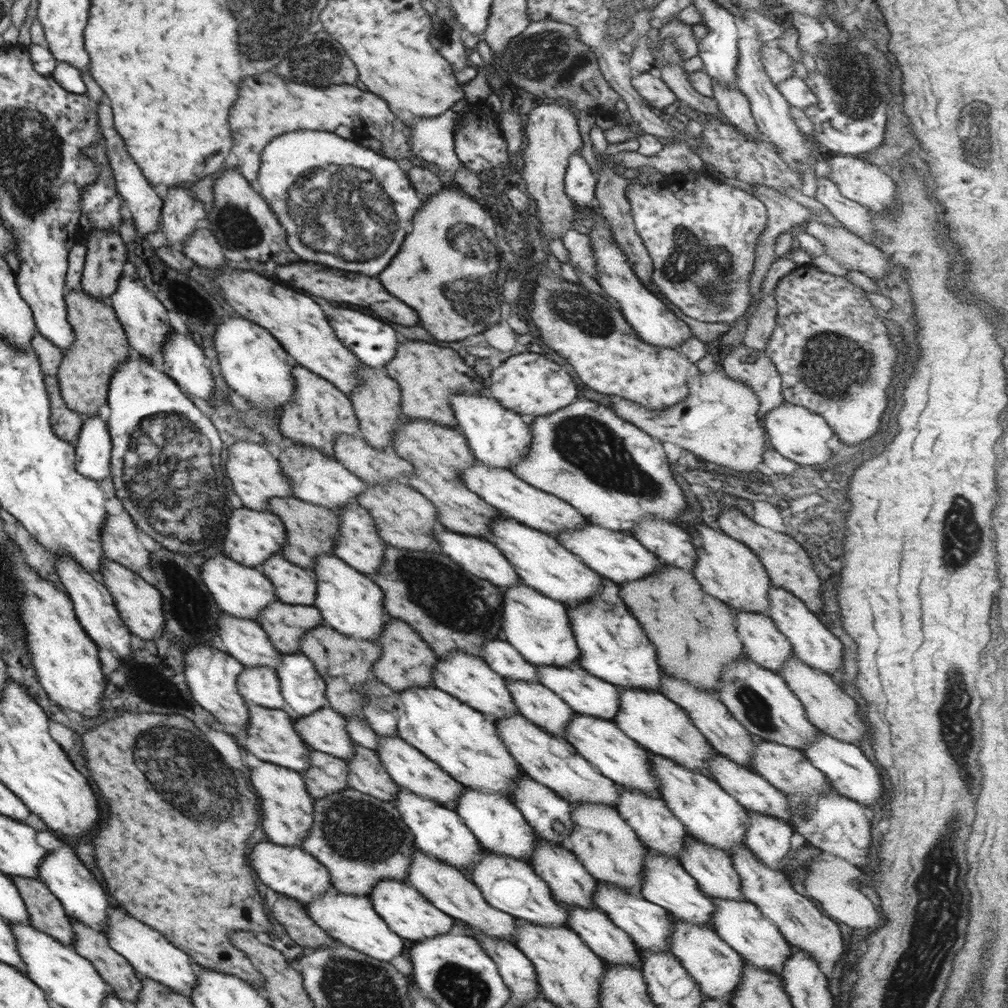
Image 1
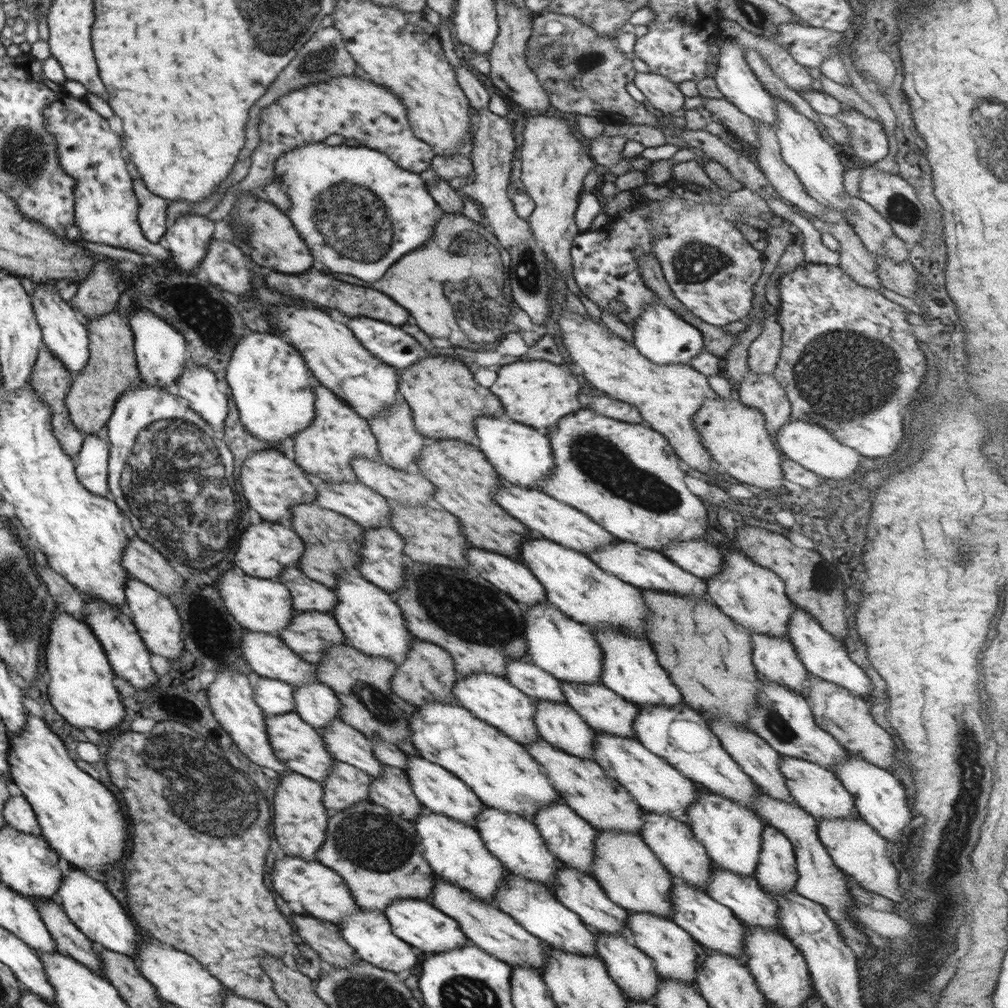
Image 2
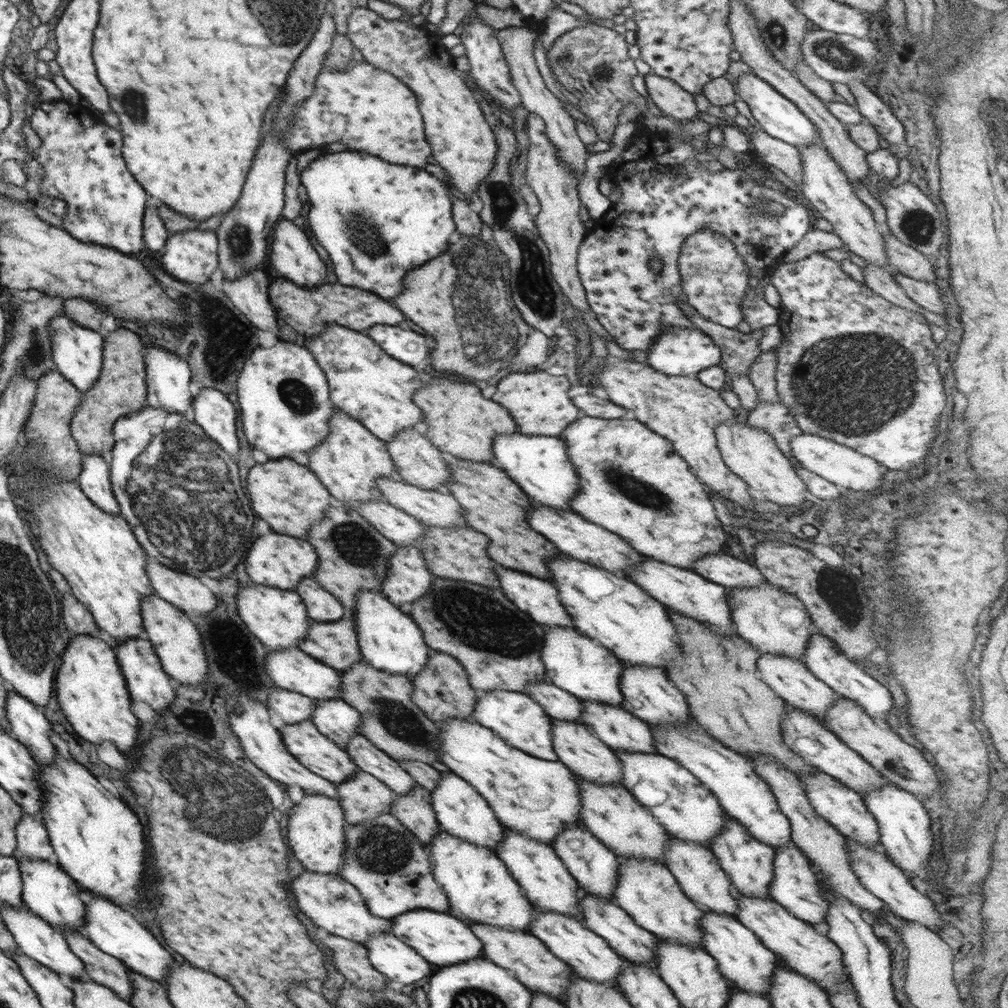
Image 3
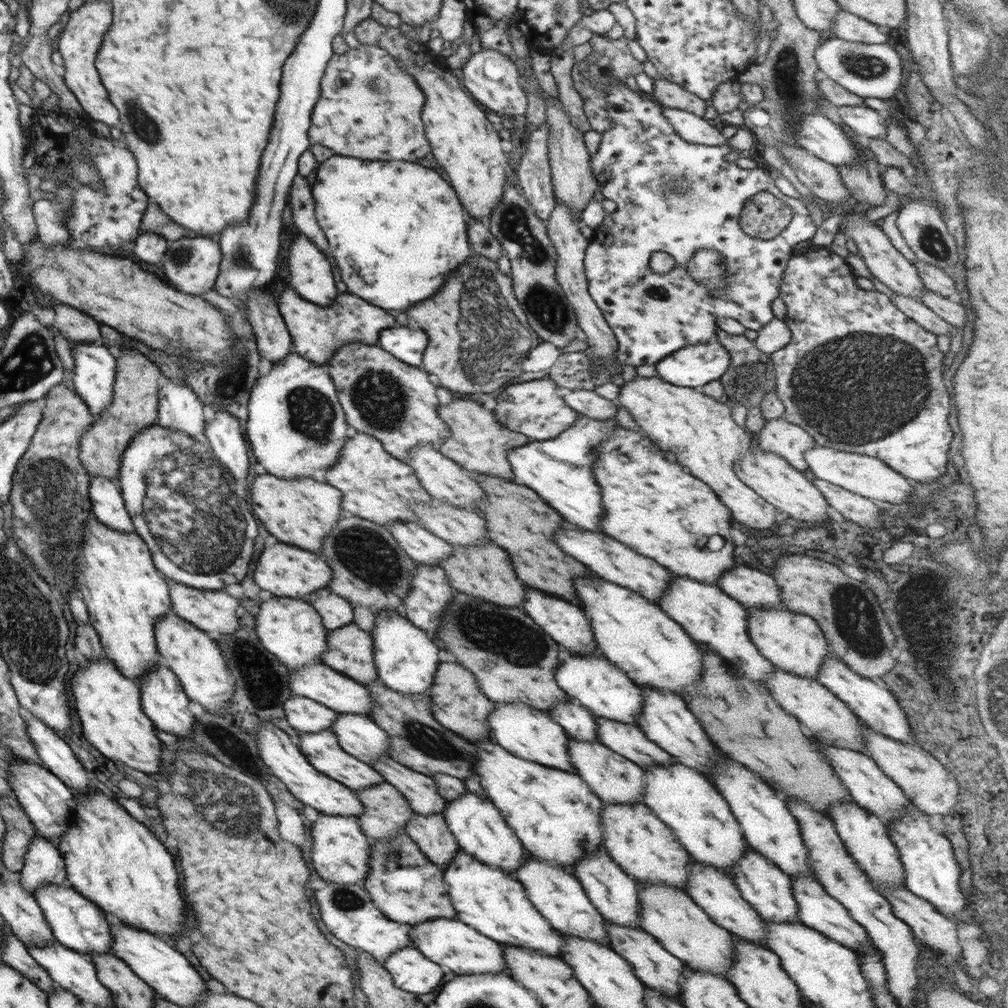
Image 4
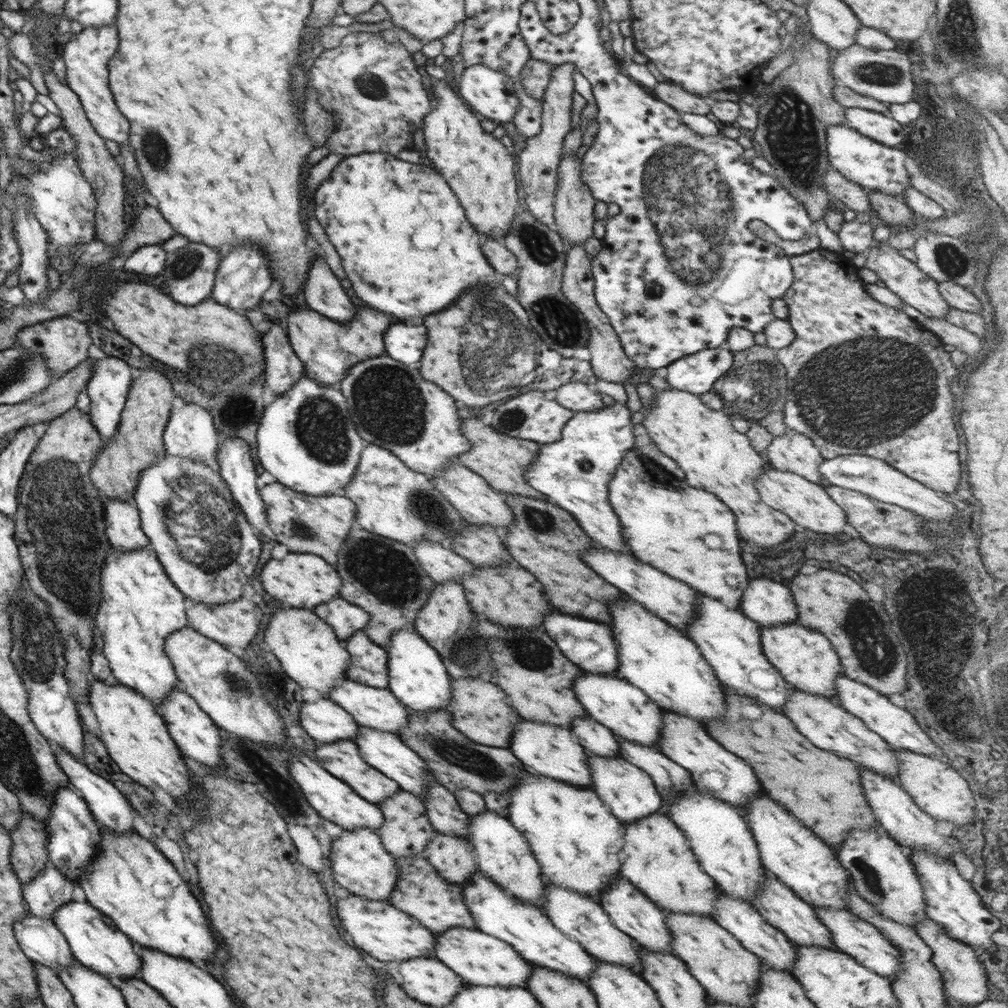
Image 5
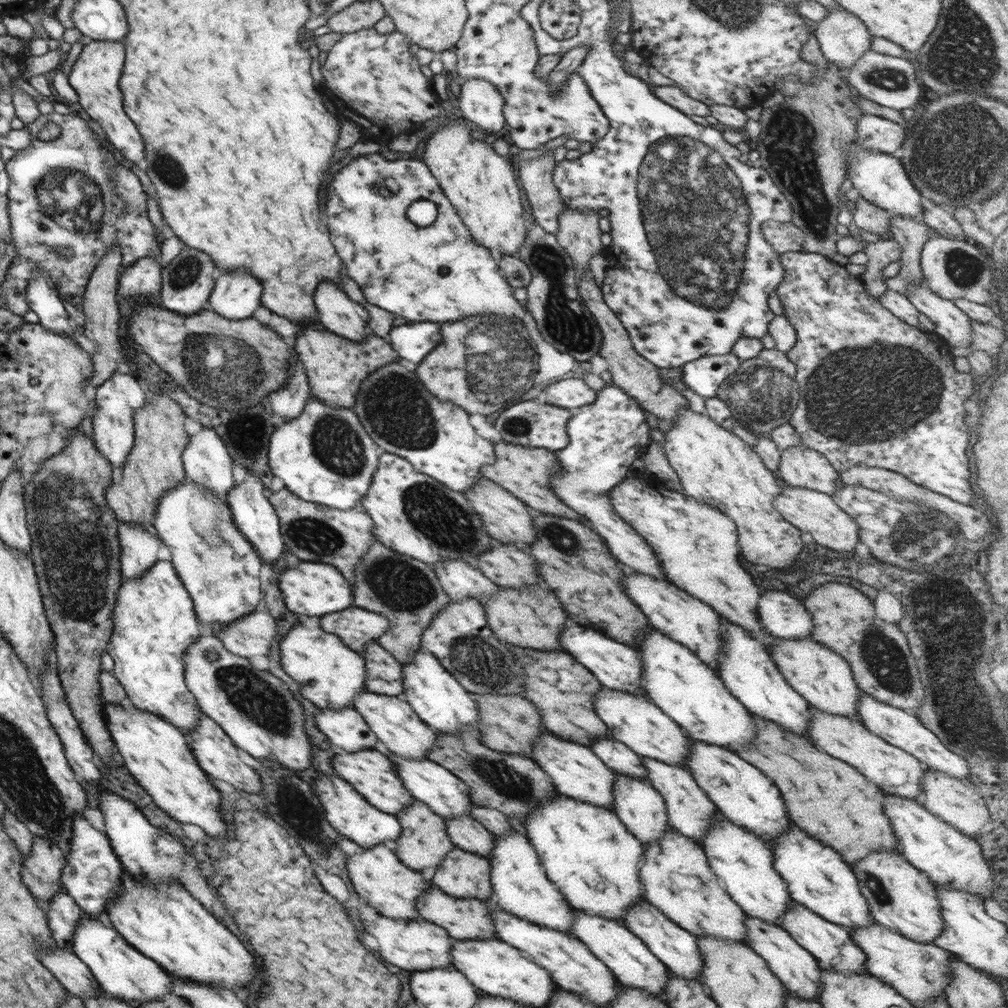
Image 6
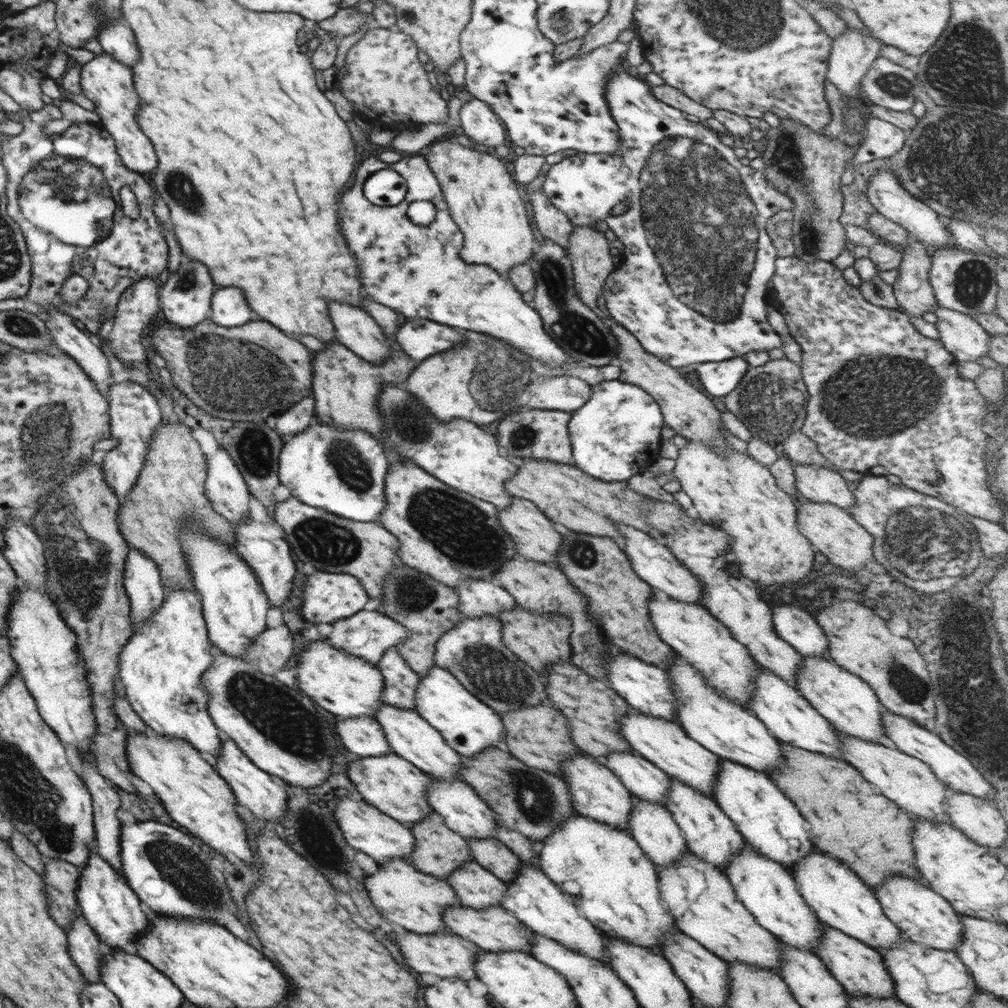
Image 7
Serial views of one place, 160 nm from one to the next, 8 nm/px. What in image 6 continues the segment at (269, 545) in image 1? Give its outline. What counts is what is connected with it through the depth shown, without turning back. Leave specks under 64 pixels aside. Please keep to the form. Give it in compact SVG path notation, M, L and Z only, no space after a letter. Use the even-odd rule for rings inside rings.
M299 562L295 568L287 567L275 579L284 595L285 604L292 613L319 616L344 610L353 604L353 590L343 574L330 564Z

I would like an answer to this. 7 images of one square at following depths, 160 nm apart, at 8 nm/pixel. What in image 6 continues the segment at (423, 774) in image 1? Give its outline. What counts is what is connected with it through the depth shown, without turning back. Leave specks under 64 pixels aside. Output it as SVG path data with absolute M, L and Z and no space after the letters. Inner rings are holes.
M512 831L501 837L495 836L490 861L490 877L494 889L494 902L498 908L526 922L546 926L571 934L574 924L574 910L564 899L564 895L547 878L535 848L527 837L518 831Z

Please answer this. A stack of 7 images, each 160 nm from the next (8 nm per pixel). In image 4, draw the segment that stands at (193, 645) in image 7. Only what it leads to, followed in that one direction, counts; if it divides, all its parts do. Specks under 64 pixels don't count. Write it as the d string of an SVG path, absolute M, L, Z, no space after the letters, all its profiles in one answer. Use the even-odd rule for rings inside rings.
M90 517L84 524L84 542L79 545L79 558L75 560L75 583L88 610L89 623L98 633L105 657L114 661L120 674L136 684L151 668L163 663L157 652L154 627L157 618L172 612L172 605L164 575L155 567L146 542L135 533L120 534L96 517Z

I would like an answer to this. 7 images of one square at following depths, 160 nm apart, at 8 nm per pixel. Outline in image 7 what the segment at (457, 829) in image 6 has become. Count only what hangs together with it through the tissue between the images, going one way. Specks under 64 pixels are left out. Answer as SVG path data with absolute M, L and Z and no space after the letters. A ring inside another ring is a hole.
M468 839L467 845L473 860L499 880L506 883L518 876L523 861L499 839Z

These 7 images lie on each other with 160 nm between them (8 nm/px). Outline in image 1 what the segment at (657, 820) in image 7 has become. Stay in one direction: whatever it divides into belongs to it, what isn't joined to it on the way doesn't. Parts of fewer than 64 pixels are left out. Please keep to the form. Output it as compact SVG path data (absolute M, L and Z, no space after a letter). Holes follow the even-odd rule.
M508 678L505 682L522 716L546 732L565 738L565 726L576 714L572 707L543 684Z

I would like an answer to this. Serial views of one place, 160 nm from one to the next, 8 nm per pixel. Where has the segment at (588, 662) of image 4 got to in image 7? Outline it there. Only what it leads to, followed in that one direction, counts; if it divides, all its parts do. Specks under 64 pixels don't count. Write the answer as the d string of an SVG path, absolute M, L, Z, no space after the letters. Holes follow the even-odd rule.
M632 708L621 718L621 731L636 754L652 762L670 777L712 798L721 758L692 740L678 722L648 716Z

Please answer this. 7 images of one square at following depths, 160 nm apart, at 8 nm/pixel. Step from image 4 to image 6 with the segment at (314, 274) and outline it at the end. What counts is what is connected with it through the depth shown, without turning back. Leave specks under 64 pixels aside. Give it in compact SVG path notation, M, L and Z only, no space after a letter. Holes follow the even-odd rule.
M324 282L316 288L314 304L318 313L317 321L338 336L361 341L370 331L368 311L332 282Z

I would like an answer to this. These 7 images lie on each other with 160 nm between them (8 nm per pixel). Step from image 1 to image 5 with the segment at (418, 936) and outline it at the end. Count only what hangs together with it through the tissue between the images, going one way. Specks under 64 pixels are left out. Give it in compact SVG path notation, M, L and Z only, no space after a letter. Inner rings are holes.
M450 927L436 934L436 956L448 968L472 984L491 987L527 988L528 977L532 974L532 963L524 960L510 945L478 929Z

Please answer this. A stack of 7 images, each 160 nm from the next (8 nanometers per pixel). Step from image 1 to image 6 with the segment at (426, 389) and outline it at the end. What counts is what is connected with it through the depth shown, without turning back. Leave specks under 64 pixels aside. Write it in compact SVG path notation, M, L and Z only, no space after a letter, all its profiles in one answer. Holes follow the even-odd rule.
M504 441L494 442L493 446L496 462L484 464L480 468L483 477L508 489L508 492L525 502L530 509L586 523L581 514L566 506L551 489L552 478L562 472L560 463L552 451L545 448L516 446Z

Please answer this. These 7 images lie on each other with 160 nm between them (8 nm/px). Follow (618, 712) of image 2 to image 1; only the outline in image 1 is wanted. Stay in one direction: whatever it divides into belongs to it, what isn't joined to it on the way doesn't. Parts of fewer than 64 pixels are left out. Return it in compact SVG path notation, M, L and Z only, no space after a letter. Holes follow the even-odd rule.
M538 665L540 684L554 691L576 713L604 720L613 720L619 709L619 691L616 686L597 676L592 676L580 665L568 665L567 667Z

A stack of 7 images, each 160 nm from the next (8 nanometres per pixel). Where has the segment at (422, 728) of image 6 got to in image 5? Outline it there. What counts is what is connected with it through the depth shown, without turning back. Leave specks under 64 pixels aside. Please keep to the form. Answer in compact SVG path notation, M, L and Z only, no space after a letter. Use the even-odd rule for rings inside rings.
M342 680L335 684L333 689L327 694L327 698L346 709L354 718L359 726L369 726L370 728L380 729L394 733L399 736L399 730L406 726L408 720L408 707L402 704L390 689L374 688L352 680Z

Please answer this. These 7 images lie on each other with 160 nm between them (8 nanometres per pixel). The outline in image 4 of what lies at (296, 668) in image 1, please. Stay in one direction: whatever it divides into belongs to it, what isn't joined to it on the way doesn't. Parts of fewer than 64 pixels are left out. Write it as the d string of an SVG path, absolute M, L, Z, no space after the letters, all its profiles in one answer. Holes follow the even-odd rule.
M339 713L330 729L348 754L366 764L370 765L384 755L390 757L388 733L366 715Z

